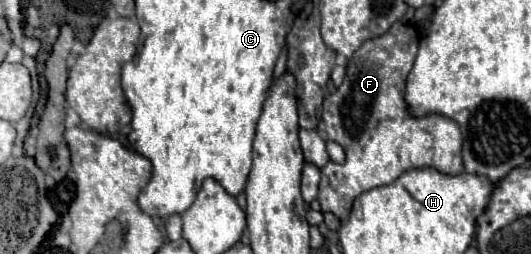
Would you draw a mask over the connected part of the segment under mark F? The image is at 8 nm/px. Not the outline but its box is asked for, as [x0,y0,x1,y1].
[318,22,464,222]

